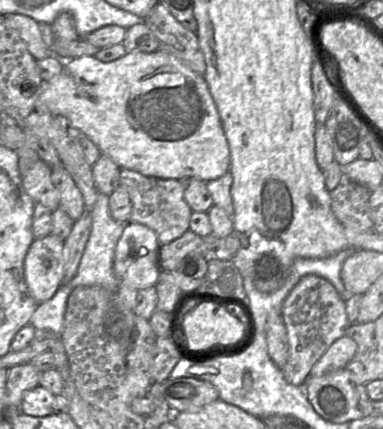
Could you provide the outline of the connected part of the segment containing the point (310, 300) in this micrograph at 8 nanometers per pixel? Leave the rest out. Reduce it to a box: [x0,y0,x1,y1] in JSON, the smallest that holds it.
[280,274,349,386]

